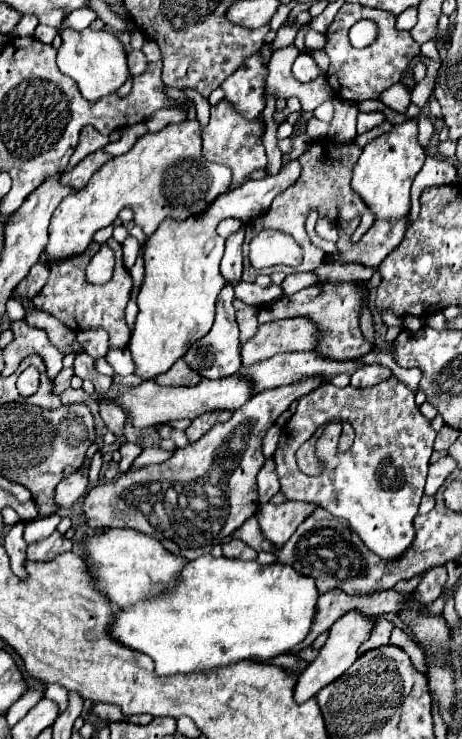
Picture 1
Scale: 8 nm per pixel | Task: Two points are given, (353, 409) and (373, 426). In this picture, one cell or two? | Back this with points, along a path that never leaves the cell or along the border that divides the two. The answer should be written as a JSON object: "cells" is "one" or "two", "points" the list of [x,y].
{"cells":"one","points":[[367,411]]}

